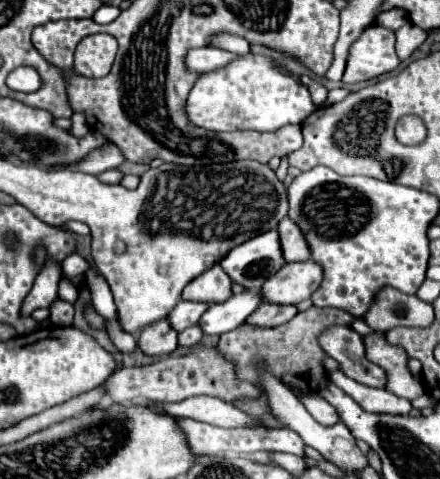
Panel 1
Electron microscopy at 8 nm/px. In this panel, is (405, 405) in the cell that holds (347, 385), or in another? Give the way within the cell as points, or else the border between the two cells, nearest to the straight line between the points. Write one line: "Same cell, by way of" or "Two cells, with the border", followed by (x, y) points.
Same cell, by way of (404, 406)

